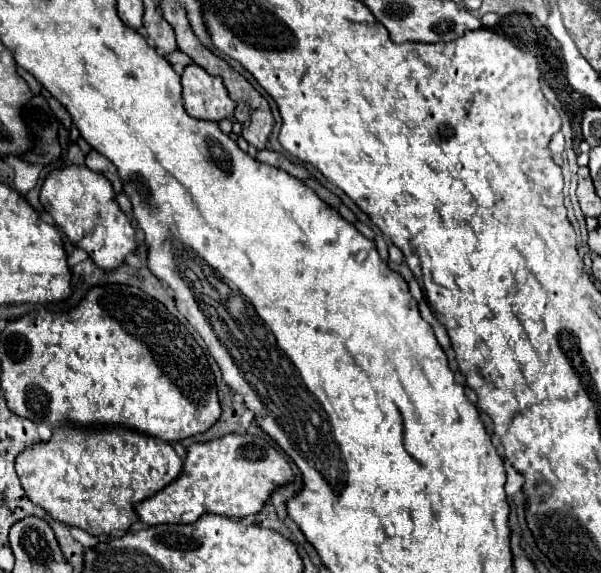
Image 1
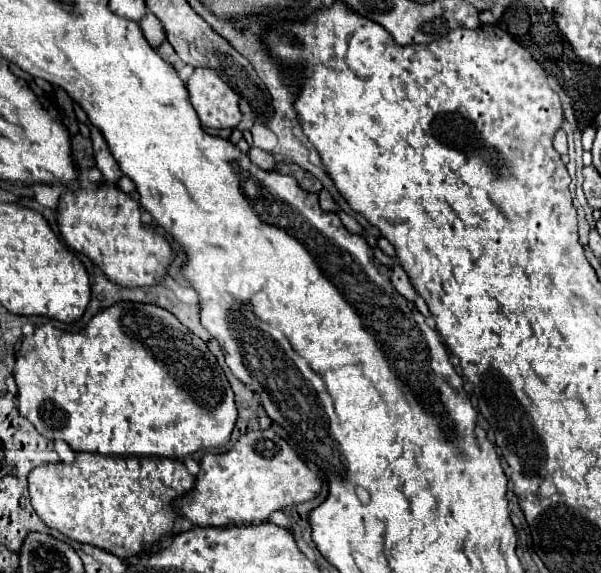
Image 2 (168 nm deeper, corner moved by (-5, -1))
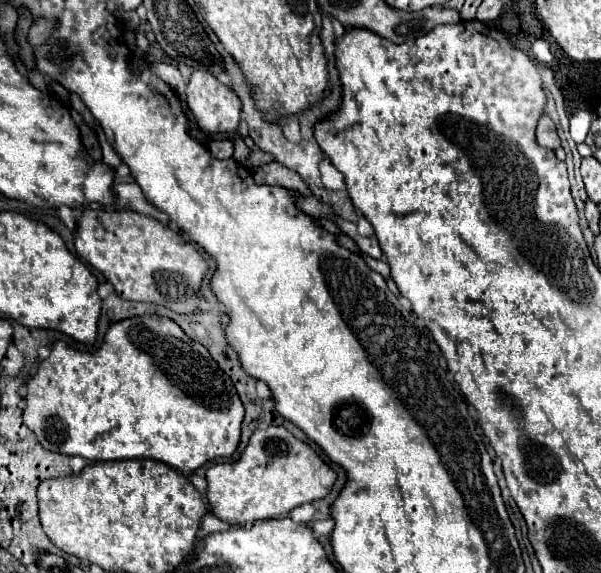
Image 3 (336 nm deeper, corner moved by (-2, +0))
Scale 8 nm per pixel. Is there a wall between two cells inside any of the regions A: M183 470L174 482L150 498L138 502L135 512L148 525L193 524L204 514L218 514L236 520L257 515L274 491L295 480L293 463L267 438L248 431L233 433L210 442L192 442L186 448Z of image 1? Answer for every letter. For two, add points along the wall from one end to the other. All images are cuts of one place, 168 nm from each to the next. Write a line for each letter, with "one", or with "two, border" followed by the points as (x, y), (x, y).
A: one

